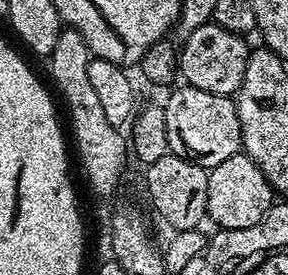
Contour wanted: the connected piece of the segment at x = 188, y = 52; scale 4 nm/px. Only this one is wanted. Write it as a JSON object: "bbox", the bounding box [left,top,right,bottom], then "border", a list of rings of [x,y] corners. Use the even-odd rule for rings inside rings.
{"bbox":[179,21,251,96],"border":[[[212,21],[199,25],[190,35],[184,36],[179,47],[179,75],[188,86],[195,89],[207,89],[207,93],[219,93],[220,95],[236,96],[241,90],[241,82],[247,73],[247,61],[251,50],[250,44],[245,44],[246,40],[233,31],[221,27]]]}

